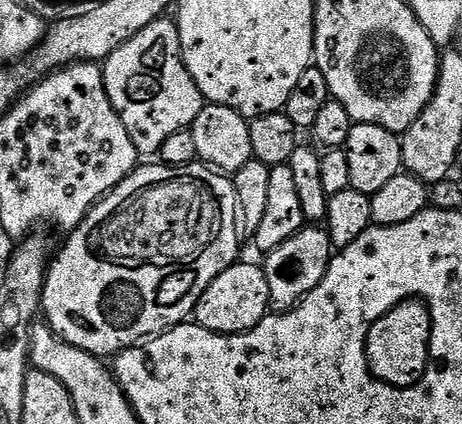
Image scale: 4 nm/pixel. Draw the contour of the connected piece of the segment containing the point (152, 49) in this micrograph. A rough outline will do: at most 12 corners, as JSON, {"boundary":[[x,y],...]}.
{"boundary":[[142,27],[102,65],[137,154],[206,104],[180,27]]}

